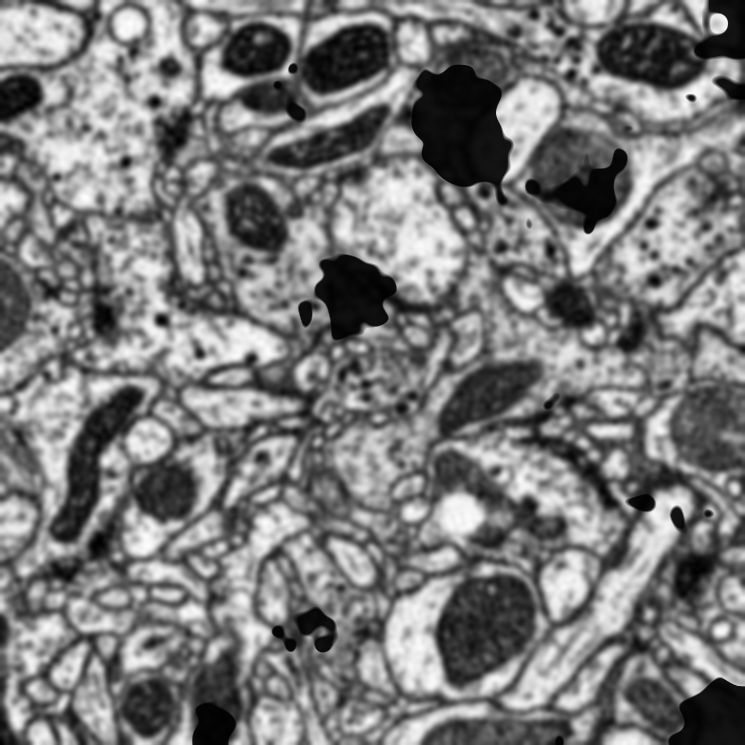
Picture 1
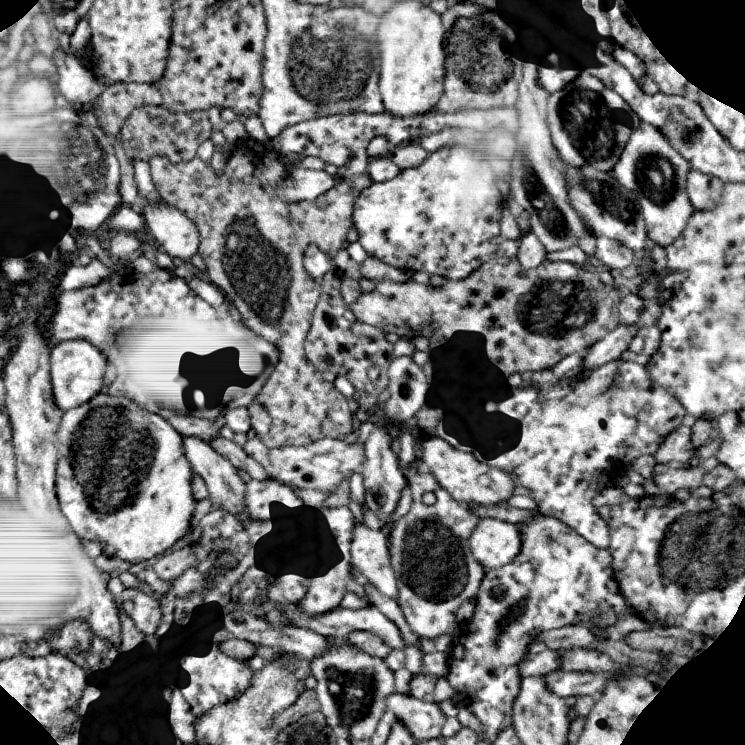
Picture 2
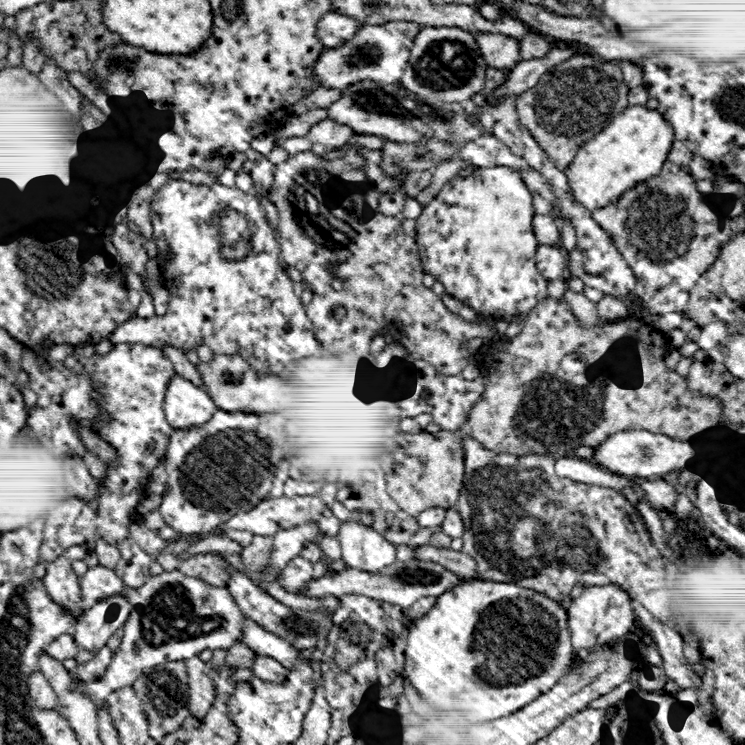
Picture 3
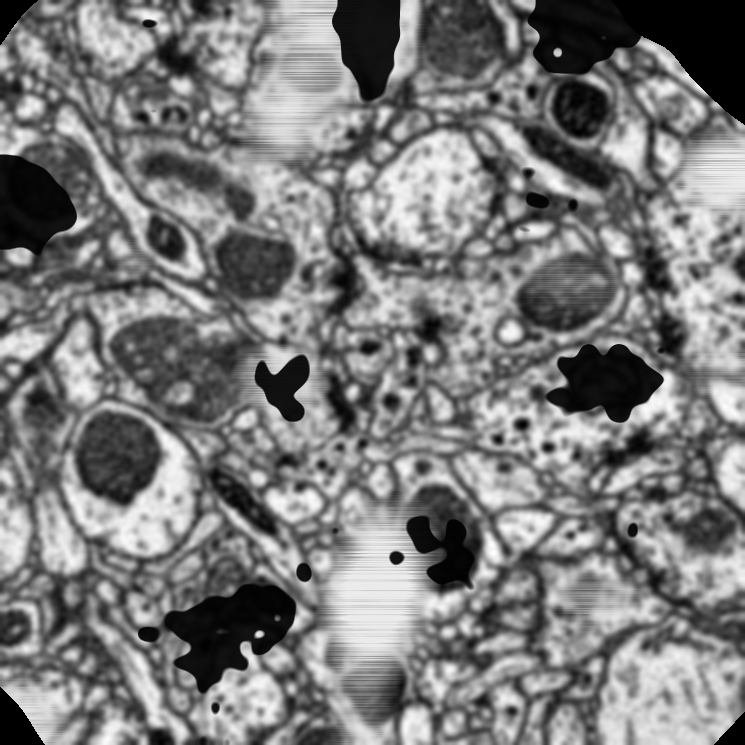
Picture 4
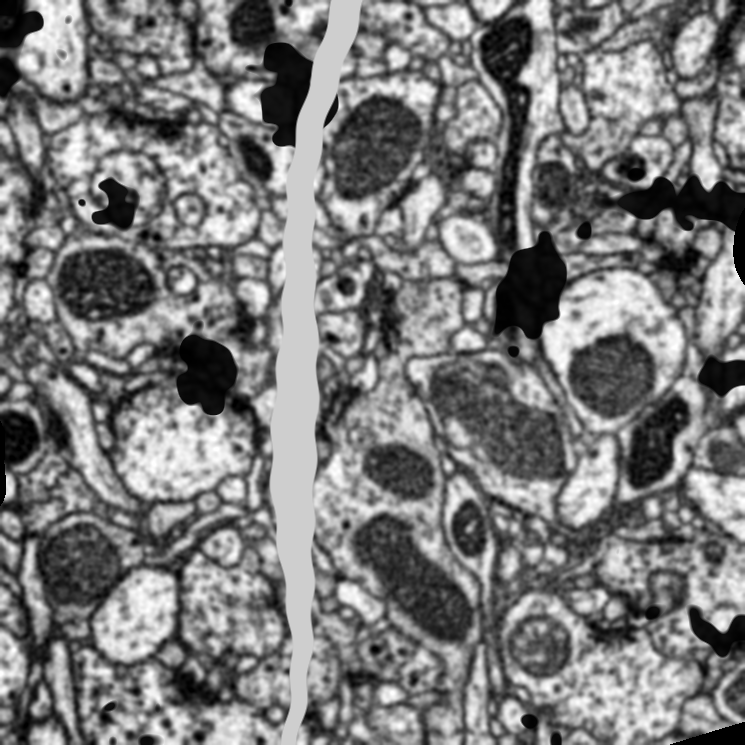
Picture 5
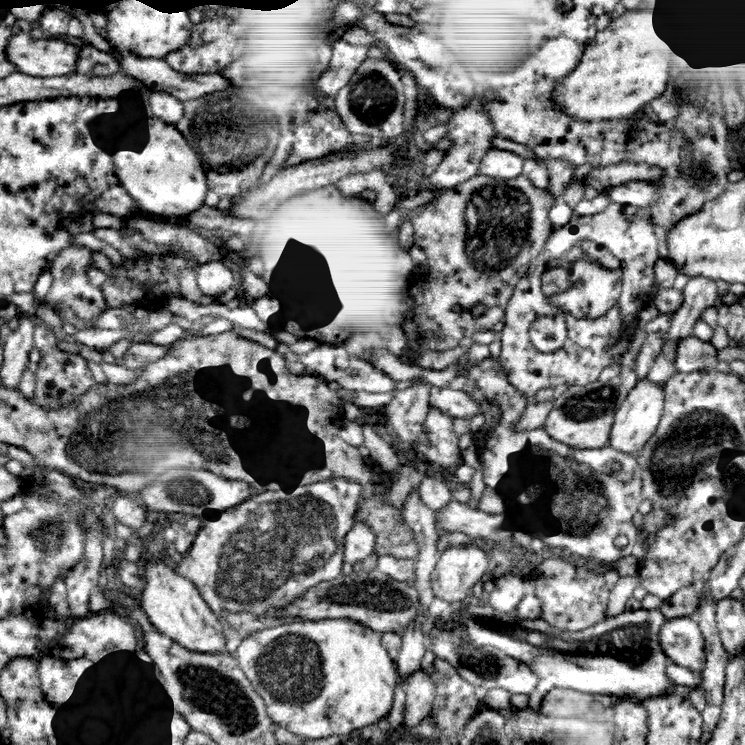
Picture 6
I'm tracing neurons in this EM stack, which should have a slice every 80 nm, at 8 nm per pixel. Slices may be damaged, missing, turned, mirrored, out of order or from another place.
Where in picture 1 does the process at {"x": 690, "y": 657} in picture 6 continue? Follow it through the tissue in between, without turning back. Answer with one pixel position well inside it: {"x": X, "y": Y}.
{"x": 67, "y": 671}

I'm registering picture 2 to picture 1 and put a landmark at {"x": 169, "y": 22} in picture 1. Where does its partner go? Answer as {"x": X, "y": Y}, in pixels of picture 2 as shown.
{"x": 744, "y": 215}

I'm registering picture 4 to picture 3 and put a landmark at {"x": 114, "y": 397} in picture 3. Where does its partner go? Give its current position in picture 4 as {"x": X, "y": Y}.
{"x": 570, "y": 578}

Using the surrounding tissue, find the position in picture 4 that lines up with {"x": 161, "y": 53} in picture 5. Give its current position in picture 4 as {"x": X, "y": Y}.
{"x": 643, "y": 516}

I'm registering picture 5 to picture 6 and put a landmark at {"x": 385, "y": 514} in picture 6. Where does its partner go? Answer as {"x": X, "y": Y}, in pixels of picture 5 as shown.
{"x": 424, "y": 324}

